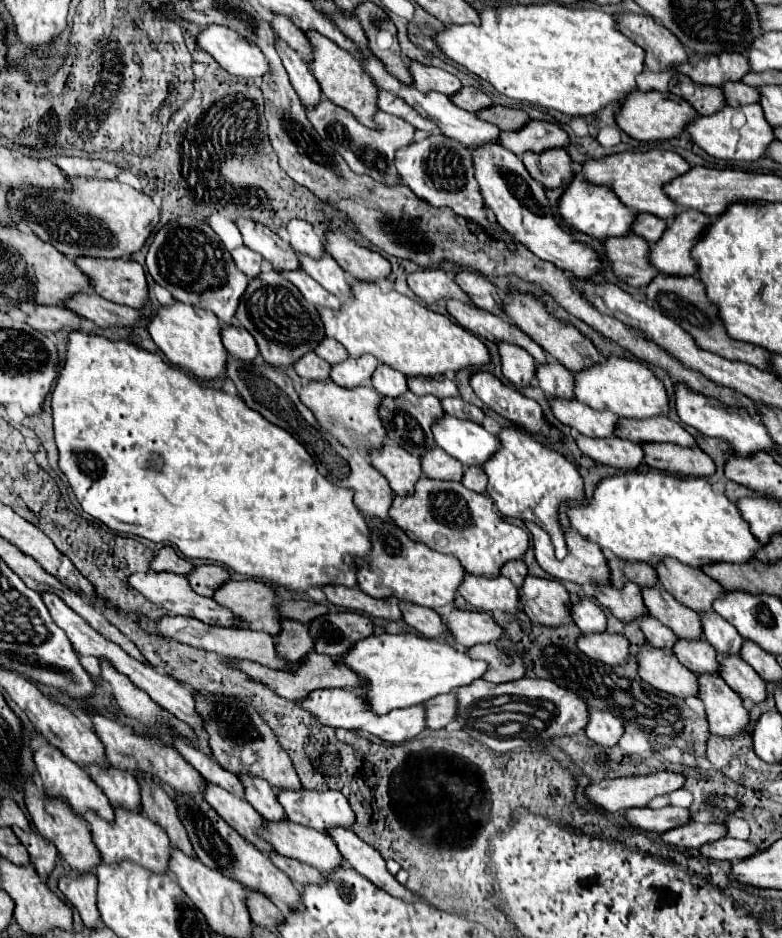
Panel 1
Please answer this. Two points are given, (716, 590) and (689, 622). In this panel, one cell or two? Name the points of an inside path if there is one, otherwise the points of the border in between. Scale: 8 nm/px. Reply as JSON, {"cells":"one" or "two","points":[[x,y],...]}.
{"cells":"two","points":[[658,584],[669,591],[679,603],[700,614]]}

